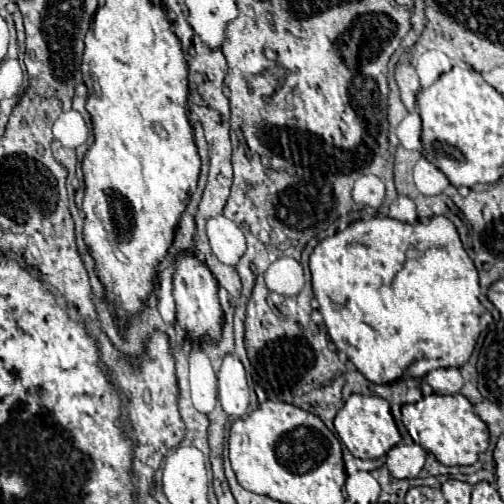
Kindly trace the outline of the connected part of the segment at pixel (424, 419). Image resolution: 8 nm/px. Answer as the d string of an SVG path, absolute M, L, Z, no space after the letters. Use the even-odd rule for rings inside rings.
M430 394L415 404L401 409L402 422L414 444L426 448L446 466L474 464L490 442L488 426L478 418L470 400L462 394Z

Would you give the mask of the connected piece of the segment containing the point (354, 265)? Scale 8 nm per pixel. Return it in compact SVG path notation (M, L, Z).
M436 216L432 220L426 222L416 222L416 224L404 224L400 220L394 218L372 218L368 222L358 220L354 224L350 224L346 230L324 238L322 242L316 244L314 252L310 254L310 272L312 272L312 286L314 286L314 296L318 298L320 304L320 314L324 316L324 324L328 328L328 336L330 340L336 344L338 350L342 350L348 360L374 384L392 384L396 380L400 380L402 376L410 374L412 378L422 378L426 376L426 372L434 370L434 368L450 368L450 366L464 366L476 346L476 340L480 336L480 332L485 330L493 323L493 317L490 312L480 304L478 294L480 294L480 284L478 284L478 272L472 264L472 260L468 258L466 250L462 248L462 242L458 238L458 232L454 228L454 224L444 218L444 216Z

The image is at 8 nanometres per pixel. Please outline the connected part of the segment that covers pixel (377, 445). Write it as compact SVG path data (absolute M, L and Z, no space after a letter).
M352 394L346 400L344 408L336 414L334 428L336 428L342 444L356 458L380 458L400 442L400 432L396 428L396 422L392 418L392 414L390 414L390 406L380 396Z

